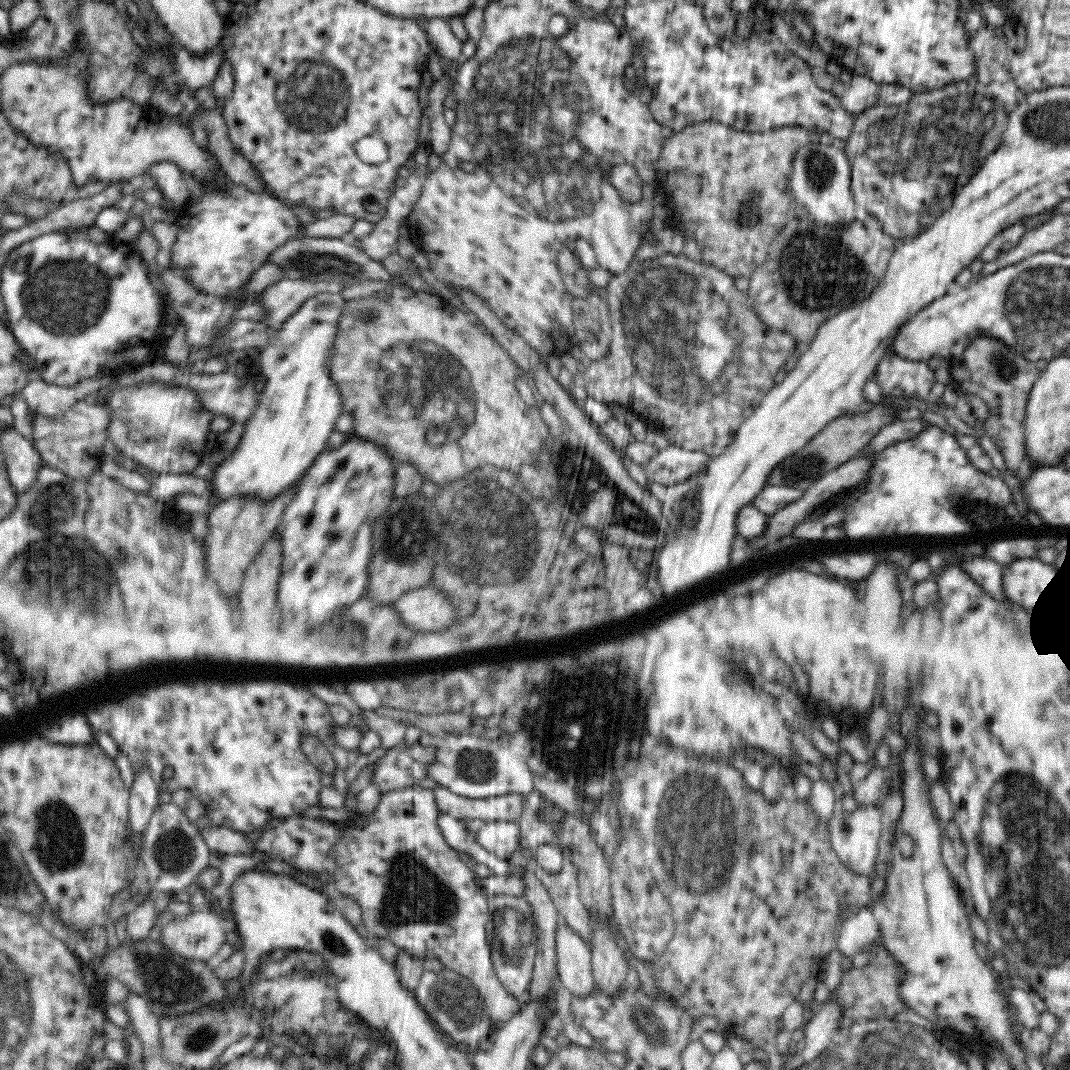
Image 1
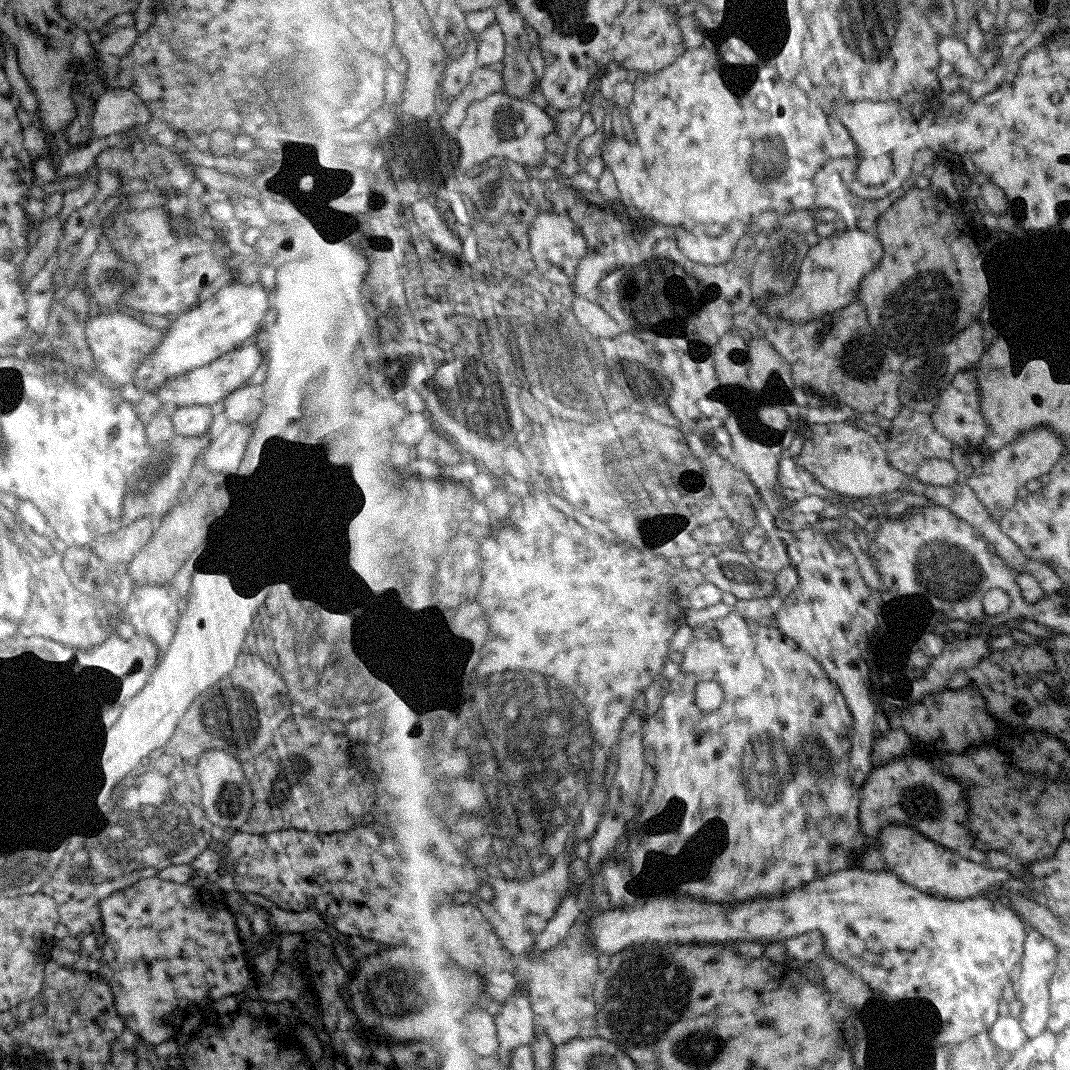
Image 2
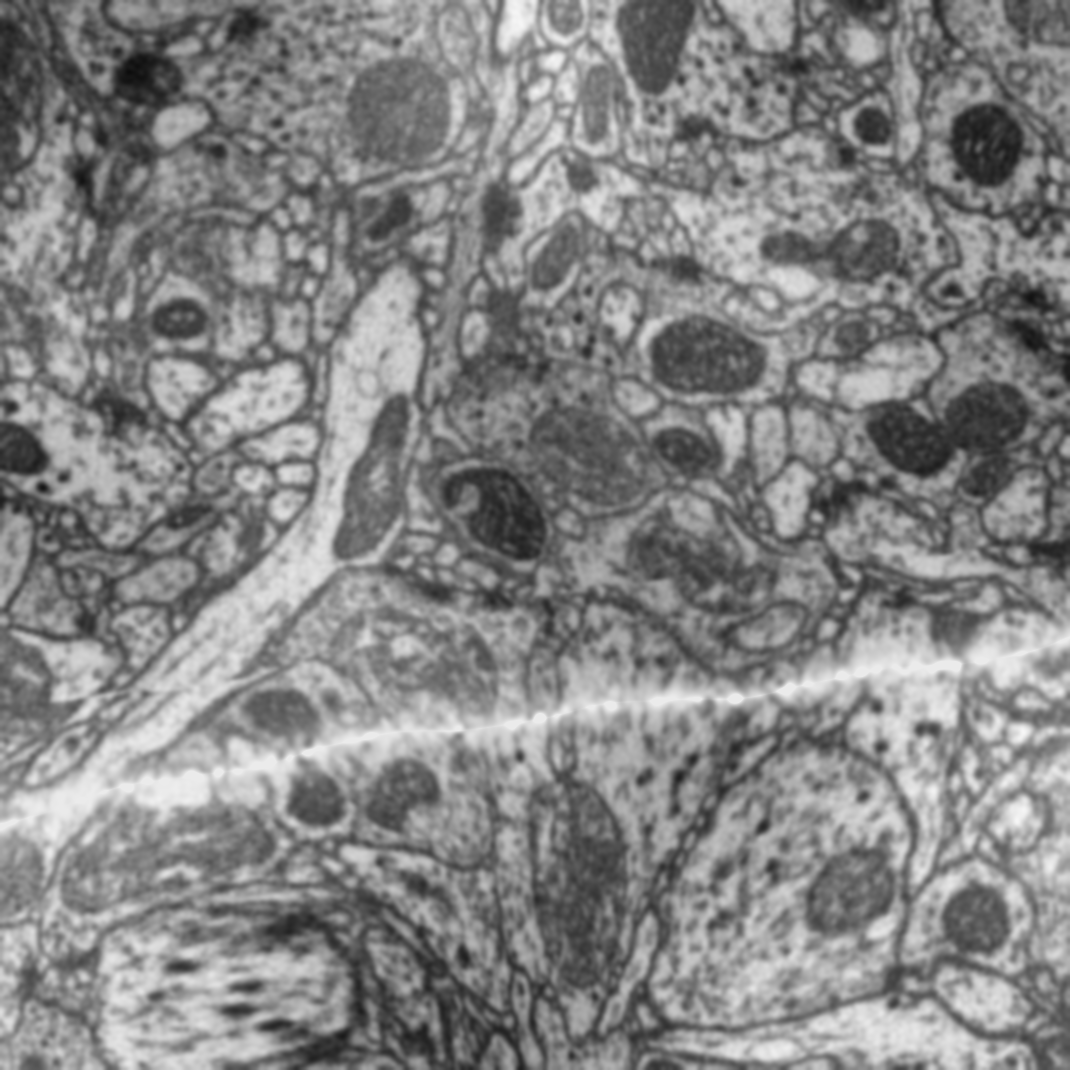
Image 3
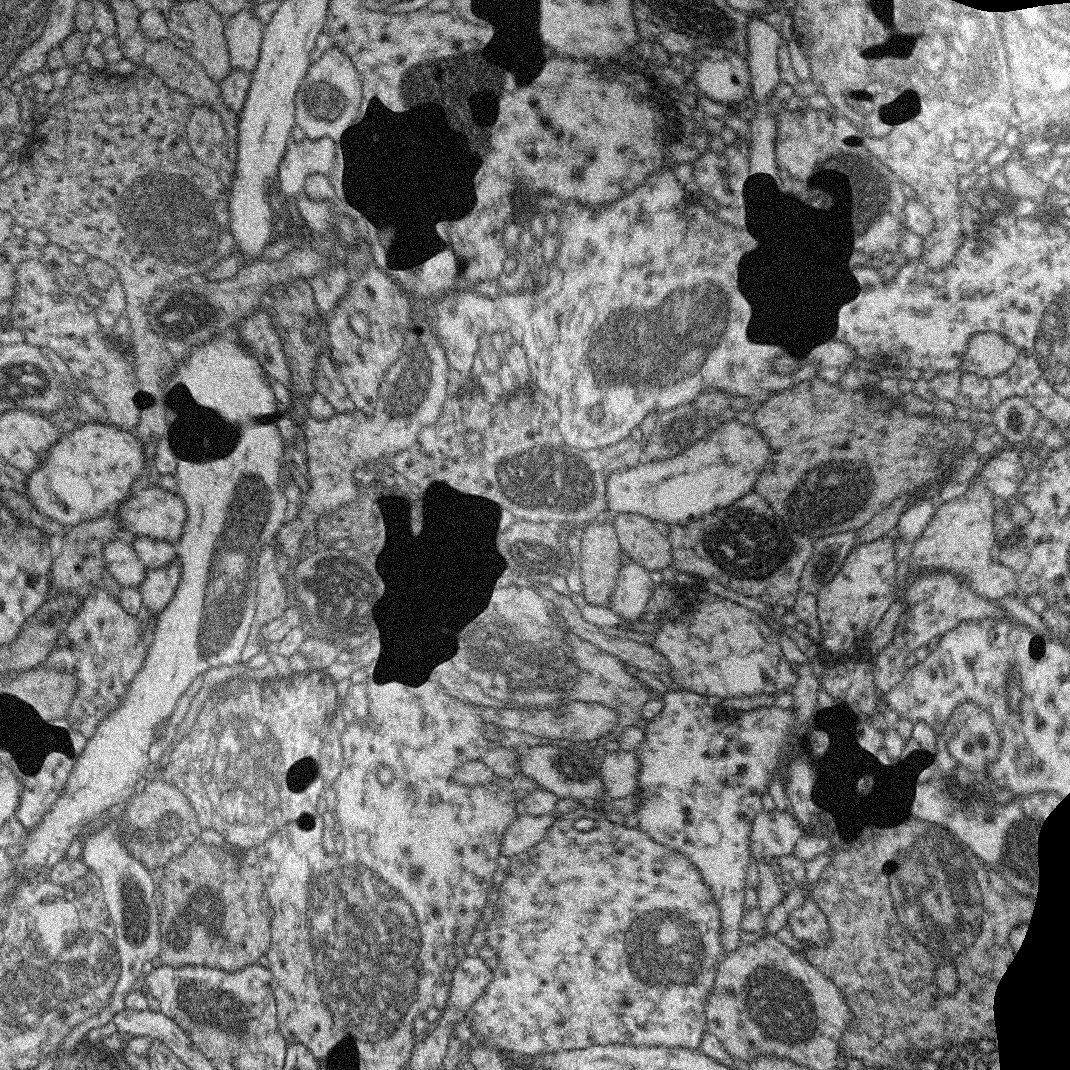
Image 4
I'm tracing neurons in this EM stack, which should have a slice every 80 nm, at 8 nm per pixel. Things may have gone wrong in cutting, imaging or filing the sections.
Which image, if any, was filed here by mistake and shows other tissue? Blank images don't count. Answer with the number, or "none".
none

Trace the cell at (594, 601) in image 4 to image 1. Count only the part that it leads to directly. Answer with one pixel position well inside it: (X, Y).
(258, 592)

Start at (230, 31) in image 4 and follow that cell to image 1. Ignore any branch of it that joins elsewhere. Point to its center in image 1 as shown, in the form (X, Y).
(574, 965)

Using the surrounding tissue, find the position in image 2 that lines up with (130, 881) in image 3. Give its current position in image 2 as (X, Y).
(126, 859)

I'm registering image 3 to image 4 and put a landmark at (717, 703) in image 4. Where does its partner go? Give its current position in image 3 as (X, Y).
(903, 588)

